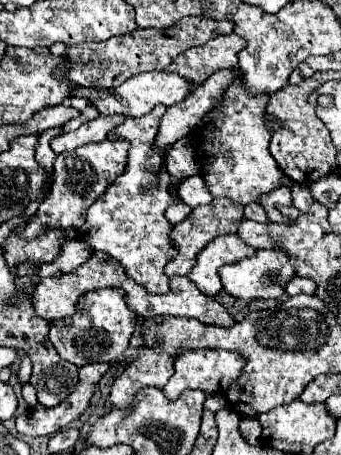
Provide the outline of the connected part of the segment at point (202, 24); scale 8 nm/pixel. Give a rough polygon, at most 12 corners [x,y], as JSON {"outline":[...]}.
{"outline":[[180,19],[72,45],[68,79],[94,89],[164,71],[172,59],[232,23]]}

